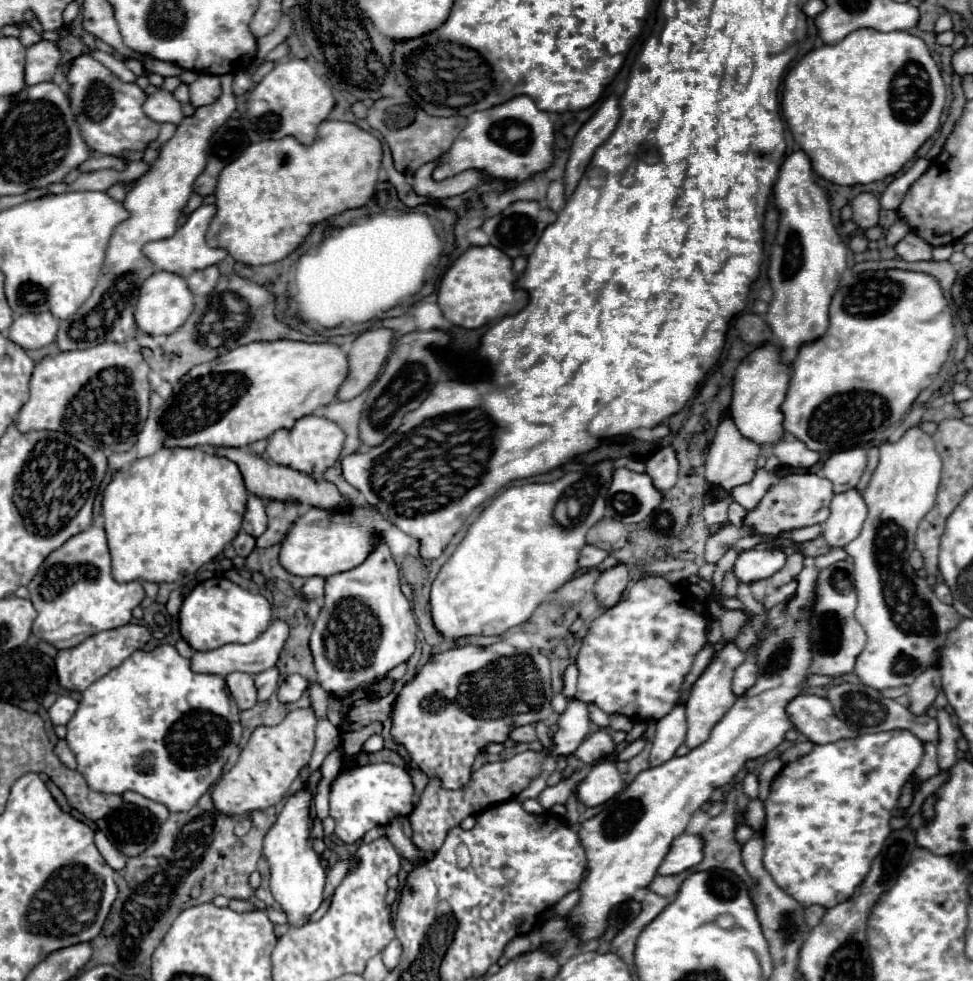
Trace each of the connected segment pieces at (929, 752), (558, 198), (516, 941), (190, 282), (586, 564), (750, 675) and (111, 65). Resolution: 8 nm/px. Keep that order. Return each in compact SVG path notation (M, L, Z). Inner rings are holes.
M925 742L925 754L923 754L923 762L919 764L919 768L915 770L915 776L919 778L919 782L925 782L927 778L931 778L933 774L939 772L937 766L937 748L931 742Z
M561 180L551 182L549 192L547 192L547 200L549 200L551 210L559 212L559 210L565 206L565 198L567 198L567 196L565 196L565 184L563 184Z
M517 936L517 938L513 938L513 940L507 944L503 956L511 960L511 958L515 958L515 956L527 952L529 948L531 948L531 942L529 942L529 940L523 940L523 936Z
M209 266L209 268L205 268L205 270L193 272L193 274L187 278L187 286L191 288L193 294L205 296L205 294L209 294L209 292L215 288L217 280L219 280L219 270L217 270L217 266Z
M585 546L579 556L579 568L593 568L607 558L607 552L595 546Z
M753 660L743 662L735 670L735 676L733 676L733 692L735 692L735 696L745 694L745 690L749 690L755 684L755 674L757 674L757 666L755 666Z
M91 52L91 56L95 56L99 62L103 62L117 78L121 78L123 82L135 82L135 74L125 66L125 62L119 62L117 58L113 58L111 54L105 54L105 52Z

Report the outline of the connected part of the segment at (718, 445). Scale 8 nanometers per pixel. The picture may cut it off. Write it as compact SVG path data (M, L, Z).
M725 412L721 416L719 428L715 432L715 440L709 446L707 452L707 464L705 464L705 484L707 486L721 486L727 492L739 484L745 484L753 478L755 474L755 464L757 464L757 456L761 454L761 444L755 444L753 440L747 440L737 428L735 422L731 418L729 412Z

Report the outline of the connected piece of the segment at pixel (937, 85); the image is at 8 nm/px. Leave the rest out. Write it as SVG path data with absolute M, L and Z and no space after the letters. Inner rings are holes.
M857 30L857 32L851 32L847 38L843 38L839 44L835 46L821 46L817 50L811 50L809 54L805 54L785 76L785 84L783 84L783 100L781 100L781 108L783 108L783 116L787 120L787 126L791 130L791 134L794 139L794 150L805 150L811 160L813 160L813 170L833 182L833 184L841 184L841 186L851 186L851 184L869 184L869 182L879 182L879 180L885 180L887 176L899 172L913 156L915 152L925 144L925 140L939 130L941 126L941 112L943 112L943 106L945 106L945 84L943 84L943 78L939 74L939 68L937 64L933 62L925 42L917 36L911 36L909 32L879 32L879 30ZM909 64L919 64L921 74L917 74L917 78L897 78L897 74L907 68Z

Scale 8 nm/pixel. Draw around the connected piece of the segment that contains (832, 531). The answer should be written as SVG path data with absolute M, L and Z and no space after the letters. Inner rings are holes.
M857 490L837 494L831 500L831 516L823 524L823 536L829 548L843 548L859 536L863 520L867 516L867 506Z

